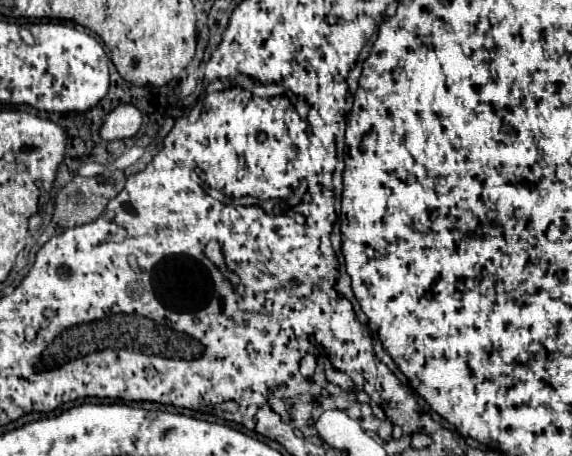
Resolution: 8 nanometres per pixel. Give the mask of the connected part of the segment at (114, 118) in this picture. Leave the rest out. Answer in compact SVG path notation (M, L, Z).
M119 105L105 119L99 129L99 135L107 141L129 139L141 127L141 111L135 105Z

